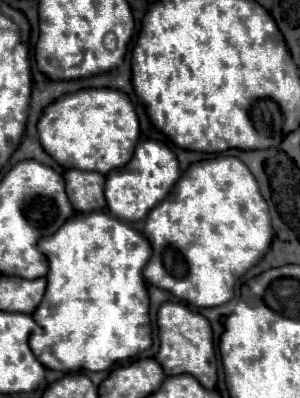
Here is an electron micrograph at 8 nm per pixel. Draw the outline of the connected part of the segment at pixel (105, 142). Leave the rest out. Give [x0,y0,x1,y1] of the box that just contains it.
[37,88,139,174]

